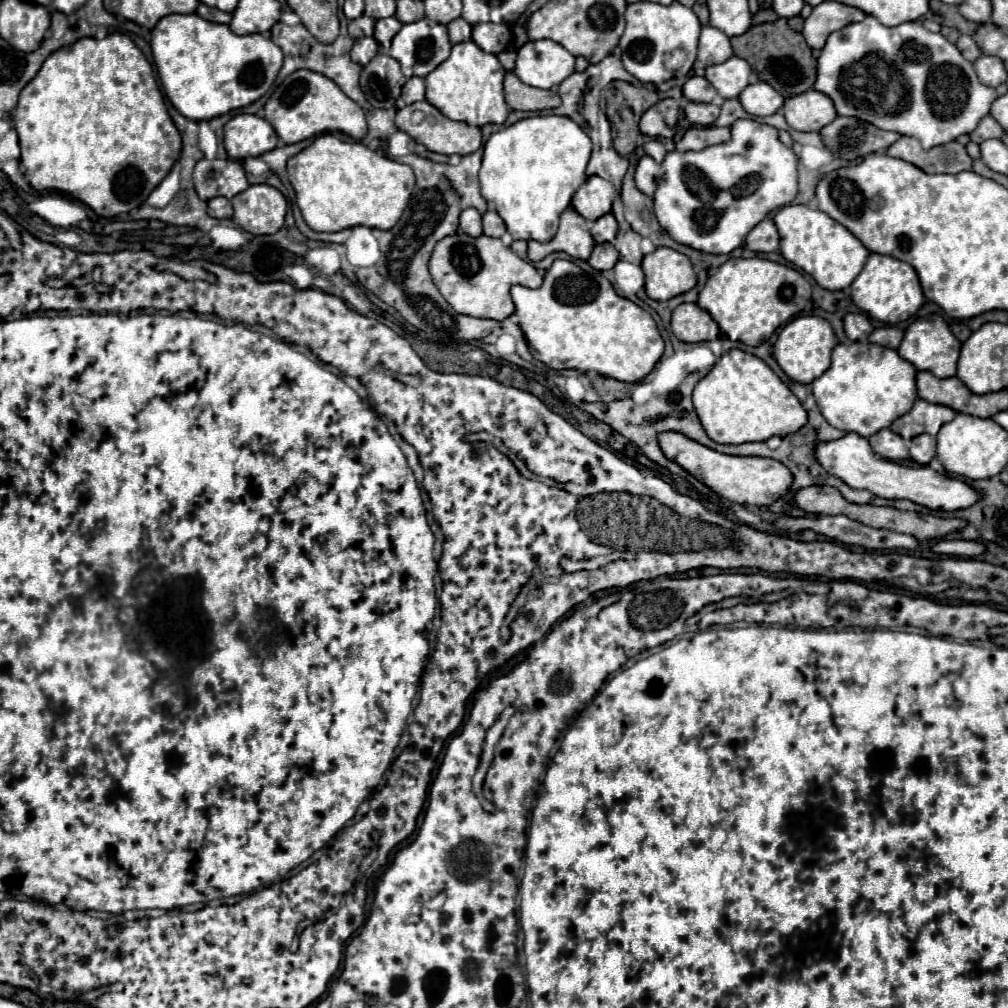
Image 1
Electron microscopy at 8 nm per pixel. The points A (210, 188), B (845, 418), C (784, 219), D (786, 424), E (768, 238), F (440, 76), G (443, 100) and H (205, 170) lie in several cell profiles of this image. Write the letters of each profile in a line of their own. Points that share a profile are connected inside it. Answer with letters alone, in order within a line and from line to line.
A H
B
C
D
E
F G

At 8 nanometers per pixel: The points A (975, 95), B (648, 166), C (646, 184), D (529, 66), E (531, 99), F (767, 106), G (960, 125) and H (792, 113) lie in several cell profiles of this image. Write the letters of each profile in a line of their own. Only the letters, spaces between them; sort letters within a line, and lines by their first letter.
A G
B C
D
E
F
H

